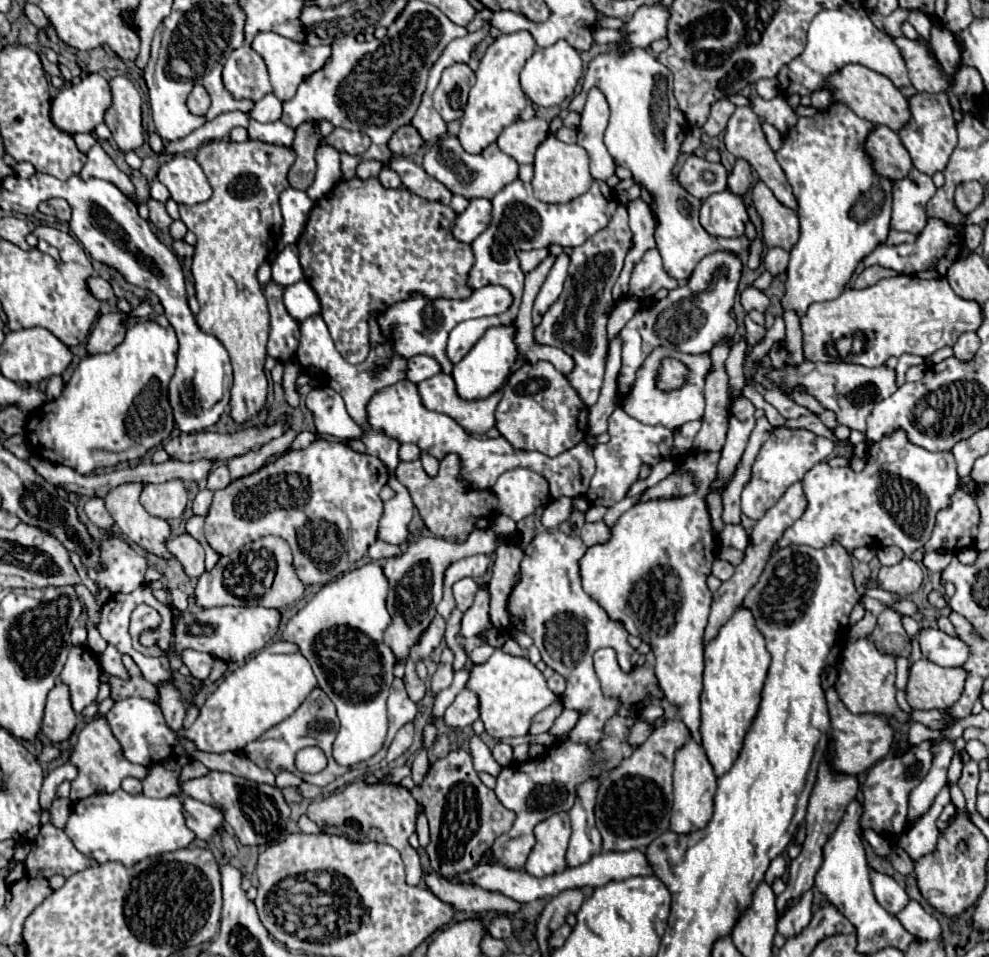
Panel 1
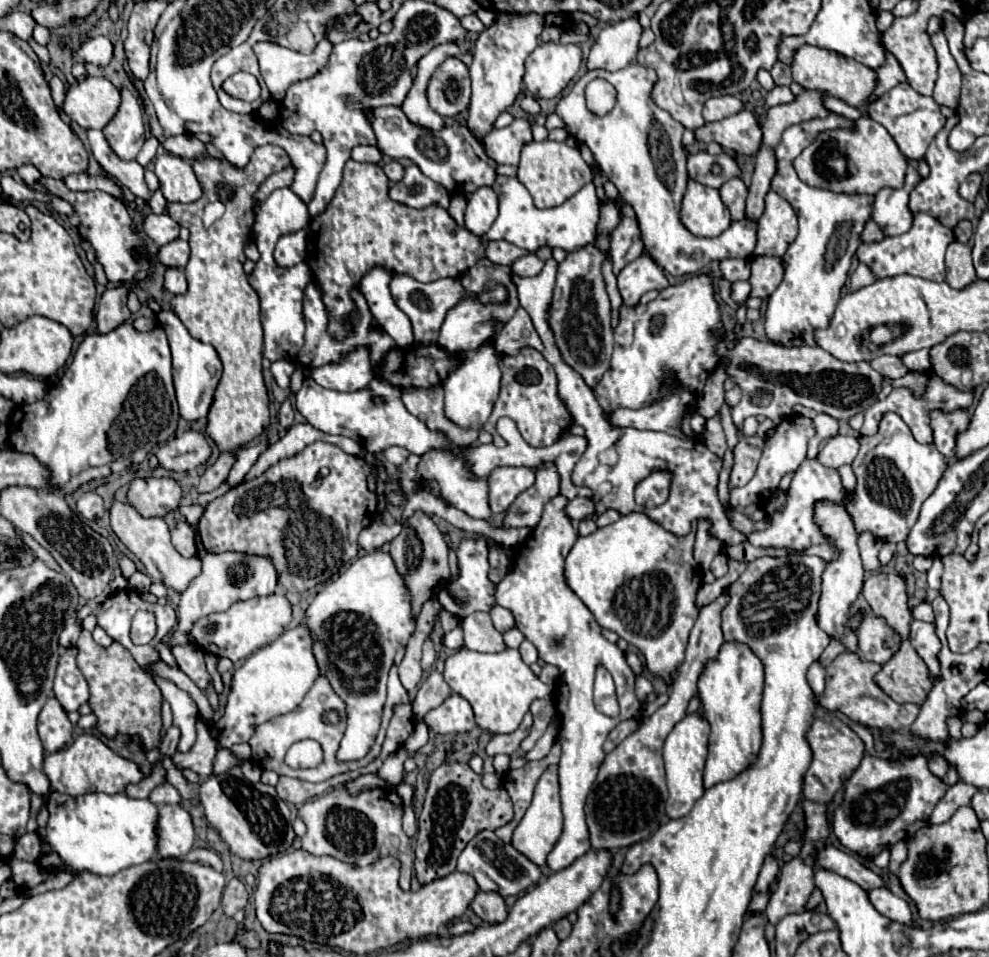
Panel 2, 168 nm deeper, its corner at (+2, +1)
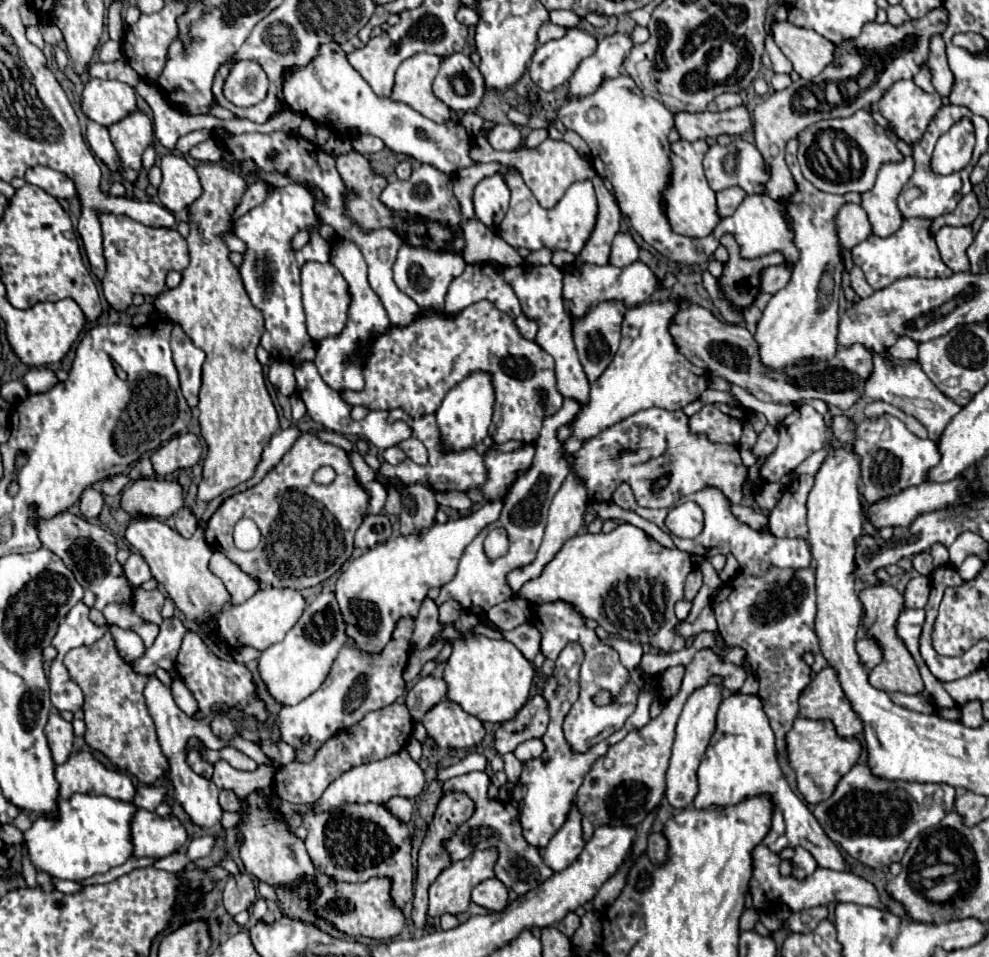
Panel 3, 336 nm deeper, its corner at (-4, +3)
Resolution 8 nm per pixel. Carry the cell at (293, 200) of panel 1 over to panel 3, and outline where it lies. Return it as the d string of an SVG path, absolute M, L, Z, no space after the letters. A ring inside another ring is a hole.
M286 185L272 189L260 207L250 209L234 221L232 233L246 243L244 261L238 267L244 289L252 305L264 317L264 333L260 345L276 359L290 361L310 339L306 333L306 319L300 297L300 265L292 249L292 239L300 231L318 229L320 219L314 213L314 197L302 185Z

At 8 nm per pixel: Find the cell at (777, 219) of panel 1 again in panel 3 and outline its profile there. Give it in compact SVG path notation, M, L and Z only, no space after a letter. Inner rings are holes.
M731 234L722 235L720 243L728 249L730 259L724 263L722 277L718 279L720 293L736 309L748 309L760 293L760 275L770 265L786 263L780 253L758 259L740 257L740 248Z

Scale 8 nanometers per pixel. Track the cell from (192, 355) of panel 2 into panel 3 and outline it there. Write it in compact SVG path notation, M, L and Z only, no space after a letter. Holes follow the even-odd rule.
M174 325L174 329L172 329L170 347L172 347L174 365L180 375L182 393L184 393L188 405L196 407L198 391L200 391L200 377L202 377L202 363L204 363L206 355L202 349L198 349L186 337L186 333L180 329L180 325Z

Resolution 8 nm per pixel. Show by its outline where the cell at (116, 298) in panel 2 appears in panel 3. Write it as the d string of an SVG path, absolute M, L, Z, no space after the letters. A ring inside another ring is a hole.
M102 213L102 237L104 237L104 257L106 257L106 275L102 279L102 291L106 301L122 311L132 305L136 293L154 293L164 291L164 279L170 269L182 271L188 265L188 247L184 237L176 229L166 227L146 227L126 215Z

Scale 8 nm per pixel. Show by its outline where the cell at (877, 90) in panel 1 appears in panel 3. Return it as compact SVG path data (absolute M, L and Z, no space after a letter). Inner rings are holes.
M772 21L770 33L802 79L820 75L824 65L832 63L834 45L810 29L798 27L790 21Z

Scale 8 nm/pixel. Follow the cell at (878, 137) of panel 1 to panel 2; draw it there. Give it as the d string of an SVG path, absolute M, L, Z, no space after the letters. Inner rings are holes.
M864 115L856 121L854 129L824 131L810 147L806 147L806 151L802 151L802 155L794 161L794 167L798 177L812 187L822 187L838 193L872 193L874 195L882 187L894 187L894 189L902 187L908 163L906 163L906 157L898 151L898 145L894 143L894 139L890 139L890 133L880 123ZM826 143L834 143L834 149L846 157L848 171L844 177L828 177L824 175L824 169L812 169L812 153L816 155L816 151Z

